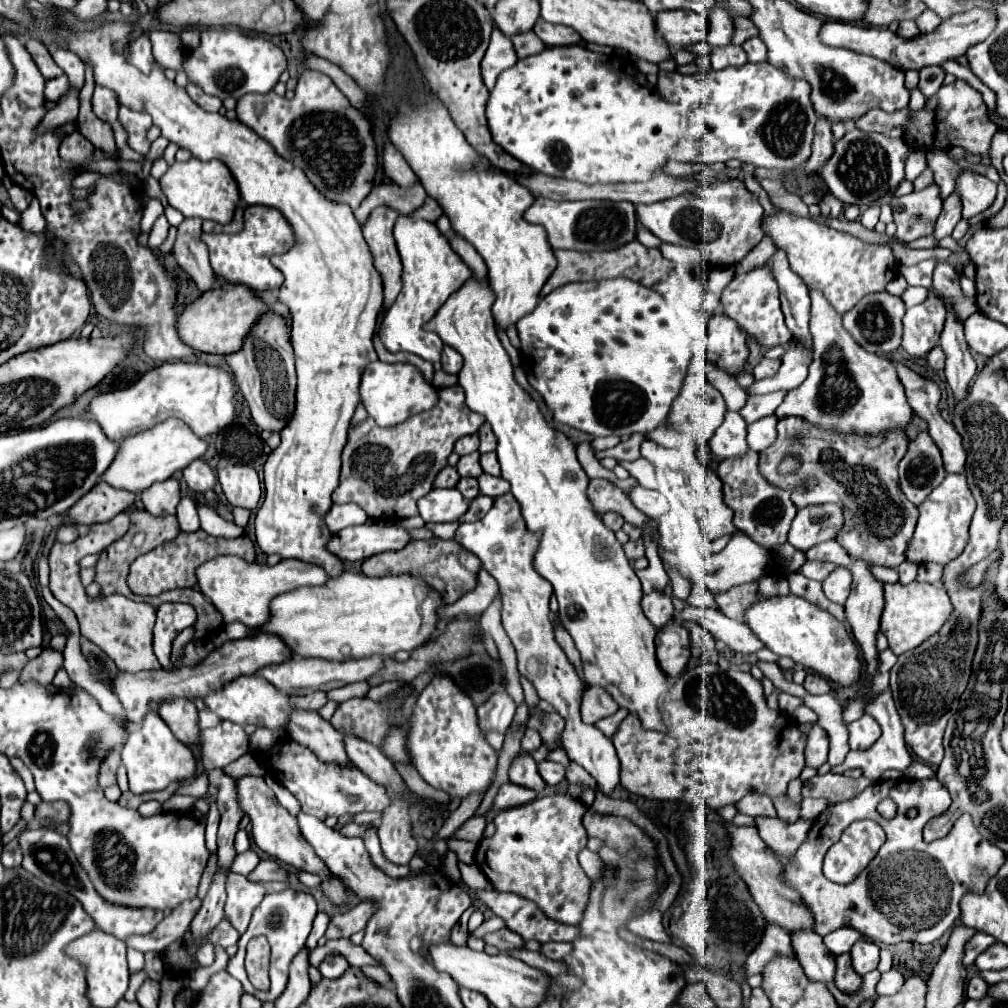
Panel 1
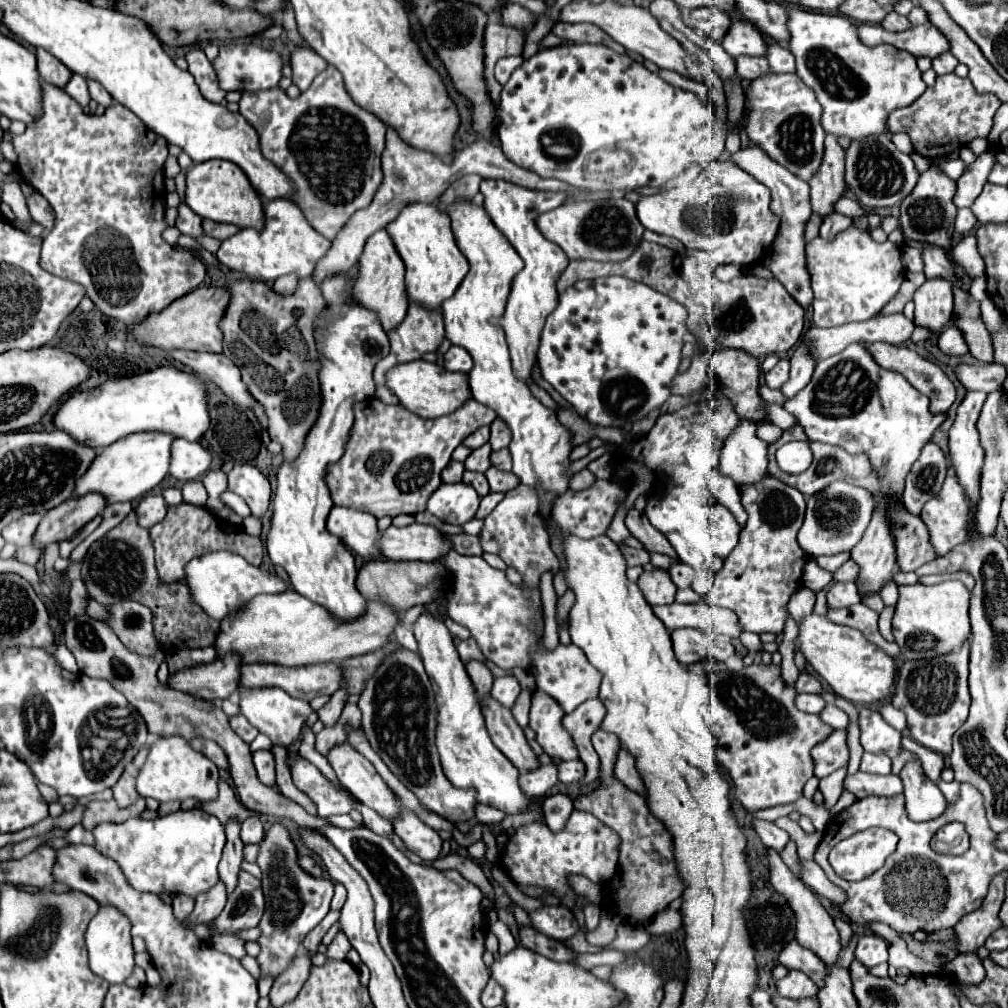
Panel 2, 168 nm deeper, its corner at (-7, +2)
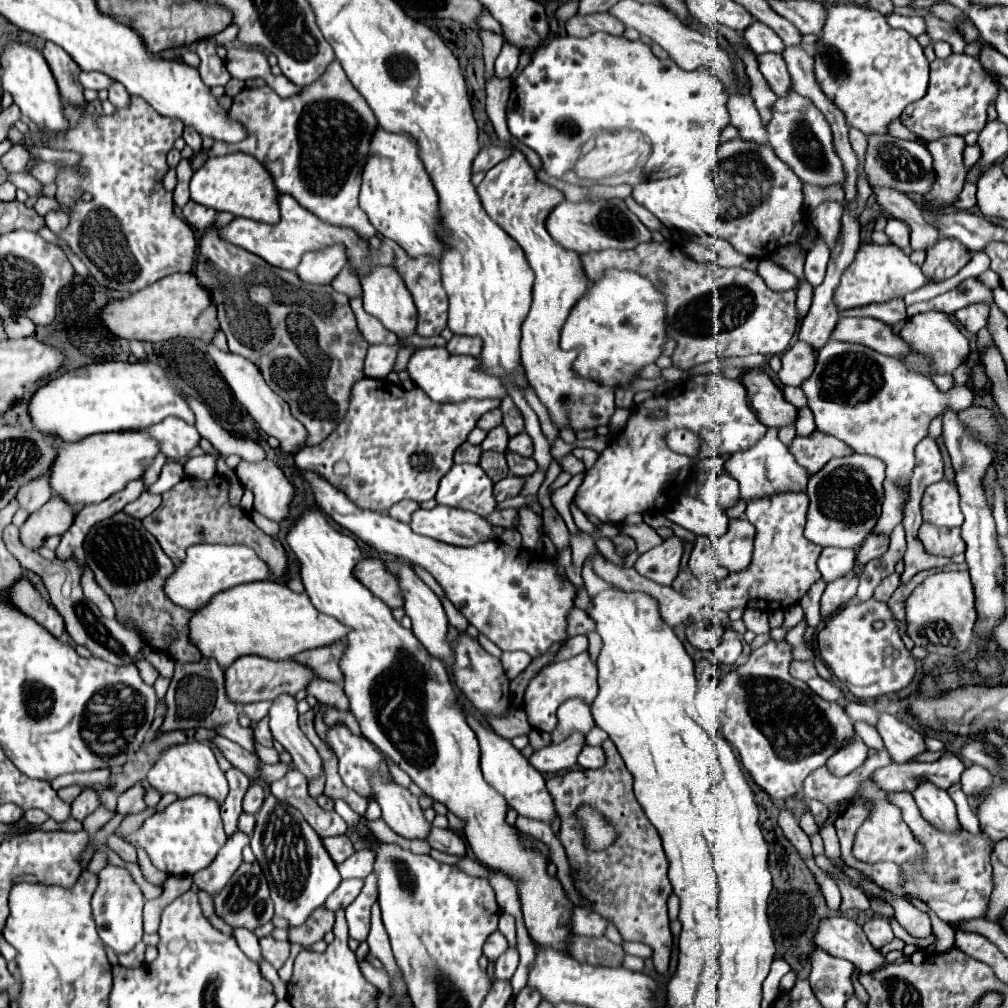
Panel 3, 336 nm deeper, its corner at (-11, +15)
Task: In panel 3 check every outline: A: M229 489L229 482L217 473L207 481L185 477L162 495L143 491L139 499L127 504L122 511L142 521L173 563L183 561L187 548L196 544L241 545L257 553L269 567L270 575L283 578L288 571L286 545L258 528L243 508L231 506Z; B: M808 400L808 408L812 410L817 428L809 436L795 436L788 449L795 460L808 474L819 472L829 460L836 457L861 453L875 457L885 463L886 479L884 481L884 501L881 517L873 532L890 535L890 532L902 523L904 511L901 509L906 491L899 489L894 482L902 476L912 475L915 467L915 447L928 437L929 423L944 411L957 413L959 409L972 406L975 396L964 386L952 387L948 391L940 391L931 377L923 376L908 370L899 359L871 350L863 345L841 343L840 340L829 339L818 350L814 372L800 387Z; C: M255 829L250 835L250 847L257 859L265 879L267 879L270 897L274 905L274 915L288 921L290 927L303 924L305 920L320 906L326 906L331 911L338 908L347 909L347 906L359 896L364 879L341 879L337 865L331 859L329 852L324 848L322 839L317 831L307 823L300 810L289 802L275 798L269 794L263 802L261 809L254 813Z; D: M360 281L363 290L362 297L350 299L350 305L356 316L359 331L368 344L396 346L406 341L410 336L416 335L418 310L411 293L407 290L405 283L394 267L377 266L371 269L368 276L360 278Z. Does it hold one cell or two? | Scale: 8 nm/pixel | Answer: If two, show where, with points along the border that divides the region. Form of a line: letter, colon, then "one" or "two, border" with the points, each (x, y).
A: two, border (162, 495), (161, 502), (141, 520)
B: two, border (816, 429), (834, 435), (845, 443), (852, 452)
C: two, border (341, 879), (336, 888), (326, 898), (324, 905)
D: two, border (362, 297), (363, 308), (374, 315), (401, 342)

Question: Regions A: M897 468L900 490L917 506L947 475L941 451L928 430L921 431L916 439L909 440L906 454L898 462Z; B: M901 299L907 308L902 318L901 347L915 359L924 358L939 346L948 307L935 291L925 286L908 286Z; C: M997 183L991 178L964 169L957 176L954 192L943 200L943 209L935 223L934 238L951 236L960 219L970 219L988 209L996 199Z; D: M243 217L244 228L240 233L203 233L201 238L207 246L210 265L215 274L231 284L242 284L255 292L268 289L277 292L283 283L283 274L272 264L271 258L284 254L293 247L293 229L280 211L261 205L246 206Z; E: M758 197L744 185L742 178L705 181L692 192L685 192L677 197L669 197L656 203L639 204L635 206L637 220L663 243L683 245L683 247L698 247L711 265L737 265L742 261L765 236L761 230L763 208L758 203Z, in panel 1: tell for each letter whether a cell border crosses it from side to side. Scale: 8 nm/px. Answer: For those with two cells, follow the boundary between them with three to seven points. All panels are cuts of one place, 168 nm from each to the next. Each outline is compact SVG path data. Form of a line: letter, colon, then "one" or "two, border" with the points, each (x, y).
A: one
B: two, border (929, 289), (922, 302), (907, 308)
C: two, border (955, 189), (960, 197), (962, 218)
D: one
E: one

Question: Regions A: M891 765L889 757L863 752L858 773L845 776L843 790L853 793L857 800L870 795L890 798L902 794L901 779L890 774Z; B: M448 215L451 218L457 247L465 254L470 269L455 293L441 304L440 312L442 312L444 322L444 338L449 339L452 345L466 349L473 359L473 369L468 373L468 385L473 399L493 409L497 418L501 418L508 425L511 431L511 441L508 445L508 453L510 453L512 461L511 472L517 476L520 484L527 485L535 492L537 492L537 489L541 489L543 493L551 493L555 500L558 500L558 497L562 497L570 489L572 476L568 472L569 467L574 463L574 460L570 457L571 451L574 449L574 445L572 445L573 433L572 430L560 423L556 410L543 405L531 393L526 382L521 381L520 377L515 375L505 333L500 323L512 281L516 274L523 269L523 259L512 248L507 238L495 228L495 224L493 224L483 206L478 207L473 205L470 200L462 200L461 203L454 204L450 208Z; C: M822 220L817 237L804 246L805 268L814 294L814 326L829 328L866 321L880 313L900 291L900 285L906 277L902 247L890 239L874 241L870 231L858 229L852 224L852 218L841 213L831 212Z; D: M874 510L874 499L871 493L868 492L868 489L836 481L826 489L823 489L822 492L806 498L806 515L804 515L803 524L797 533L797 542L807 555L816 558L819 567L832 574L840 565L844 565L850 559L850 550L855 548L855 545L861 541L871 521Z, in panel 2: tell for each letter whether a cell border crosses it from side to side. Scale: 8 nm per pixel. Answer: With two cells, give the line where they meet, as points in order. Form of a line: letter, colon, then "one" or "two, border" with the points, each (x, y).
A: two, border (859, 770), (869, 773), (889, 774)
B: one
C: two, border (851, 224), (831, 238), (818, 235)
D: two, border (849, 552), (841, 551), (835, 554), (823, 554), (815, 557)

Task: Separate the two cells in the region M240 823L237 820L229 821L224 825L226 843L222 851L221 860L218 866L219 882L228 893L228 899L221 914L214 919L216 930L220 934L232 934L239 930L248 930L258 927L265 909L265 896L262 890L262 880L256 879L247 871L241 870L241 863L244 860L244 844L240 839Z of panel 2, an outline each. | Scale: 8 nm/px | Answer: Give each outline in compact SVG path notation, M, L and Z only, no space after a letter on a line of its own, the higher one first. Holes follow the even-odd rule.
M233 819L224 825L226 843L218 866L218 876L228 896L234 893L241 871L241 863L244 860L244 844L240 839L240 827L240 823Z
M241 870L234 893L228 896L221 914L214 919L220 934L258 927L265 909L262 880Z

